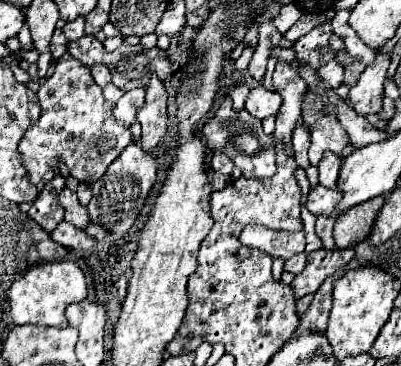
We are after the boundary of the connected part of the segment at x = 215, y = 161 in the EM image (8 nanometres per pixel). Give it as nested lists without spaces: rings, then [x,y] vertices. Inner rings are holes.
[[[214,152],[214,154],[212,154],[210,166],[212,166],[216,172],[222,172],[222,174],[226,174],[226,176],[230,176],[230,172],[232,172],[232,168],[234,168],[232,160],[230,160],[228,156],[224,156],[222,152]]]

